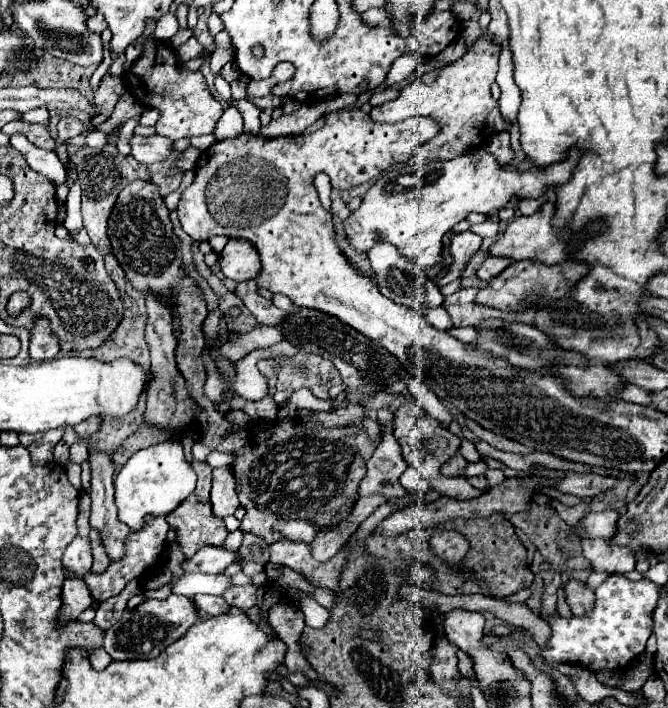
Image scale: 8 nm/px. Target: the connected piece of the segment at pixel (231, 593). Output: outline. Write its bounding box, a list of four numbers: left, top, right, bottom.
[222,585,256,611]

